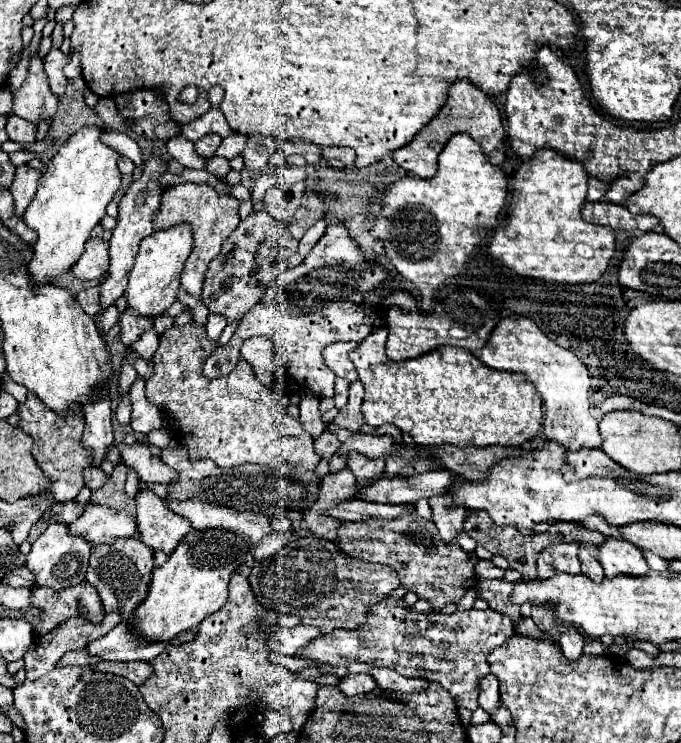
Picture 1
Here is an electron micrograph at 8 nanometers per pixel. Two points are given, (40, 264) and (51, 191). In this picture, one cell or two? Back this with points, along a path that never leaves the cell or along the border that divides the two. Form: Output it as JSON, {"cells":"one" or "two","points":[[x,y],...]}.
{"cells":"one","points":[[42,268],[56,207]]}

